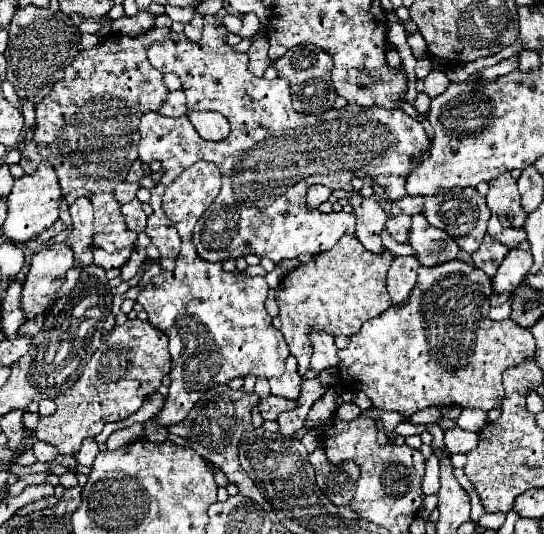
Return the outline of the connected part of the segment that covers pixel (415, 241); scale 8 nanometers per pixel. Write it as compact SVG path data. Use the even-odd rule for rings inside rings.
M422 213L412 217L408 245L412 249L416 249L416 253L418 253L416 257L426 267L440 265L444 261L452 261L460 253L460 247L456 245L456 241L450 235L446 235L444 231L430 227L430 223L424 219Z

